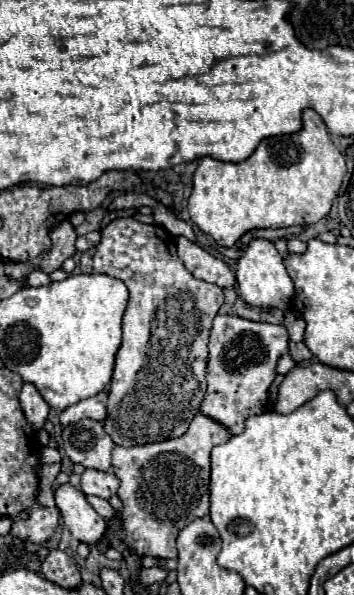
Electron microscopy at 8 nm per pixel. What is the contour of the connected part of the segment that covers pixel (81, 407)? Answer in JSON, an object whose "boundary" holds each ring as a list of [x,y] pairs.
{"boundary":[[[102,391],[90,399],[84,399],[80,403],[74,403],[70,405],[68,409],[64,409],[60,413],[60,423],[62,427],[66,425],[72,425],[72,423],[78,423],[82,419],[94,419],[94,421],[104,421],[104,415],[106,415],[106,397],[108,393]]]}

